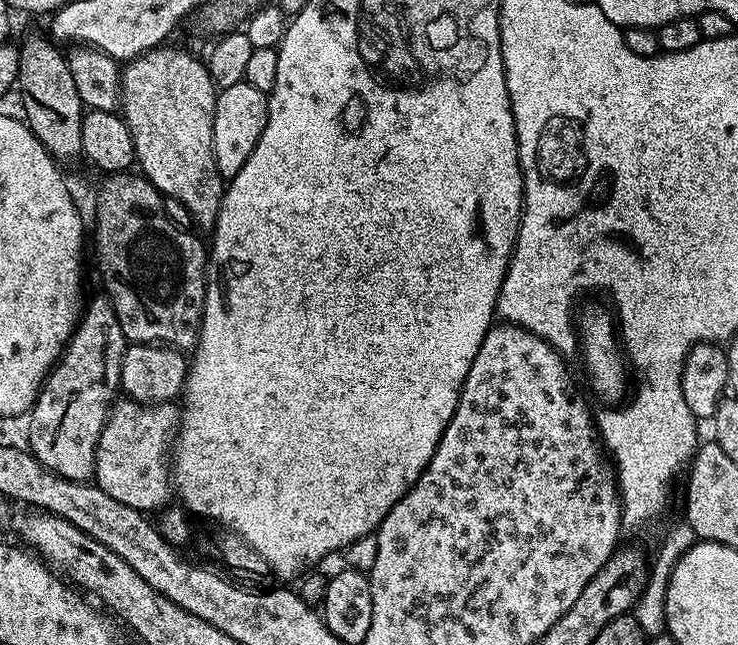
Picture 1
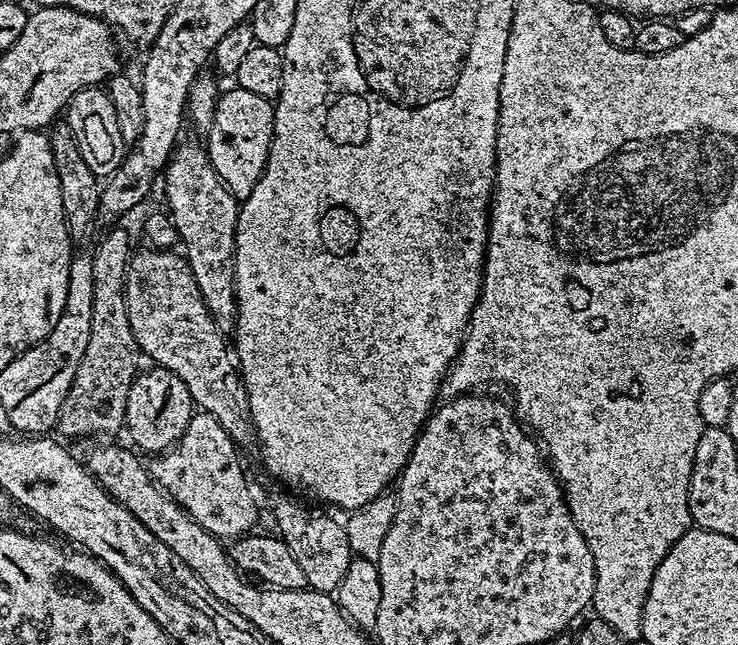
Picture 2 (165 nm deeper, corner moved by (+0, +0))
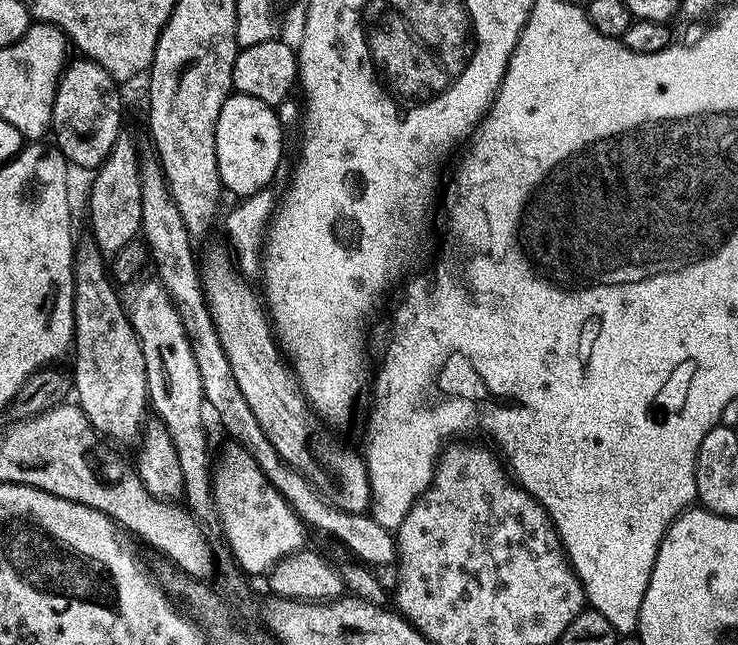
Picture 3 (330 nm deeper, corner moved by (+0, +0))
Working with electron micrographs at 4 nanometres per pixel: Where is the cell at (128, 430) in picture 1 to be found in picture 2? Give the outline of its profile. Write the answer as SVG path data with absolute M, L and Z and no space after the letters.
M196 410L180 440L159 453L153 459L156 461L151 461L150 475L211 536L237 538L257 527L256 500L248 489L239 455L236 444L230 434L222 430L218 418L209 412Z

